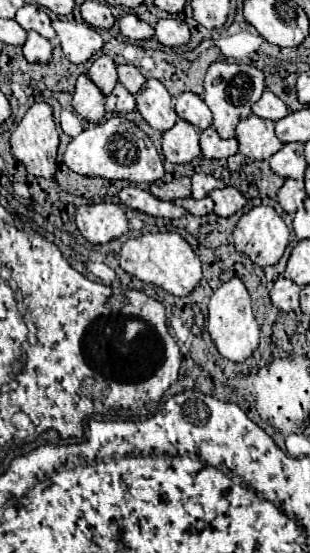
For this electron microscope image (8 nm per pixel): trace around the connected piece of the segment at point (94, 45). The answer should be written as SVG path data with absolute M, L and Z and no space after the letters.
M55 18L51 26L61 40L65 58L73 64L85 64L103 46L101 34L85 22L69 22Z

